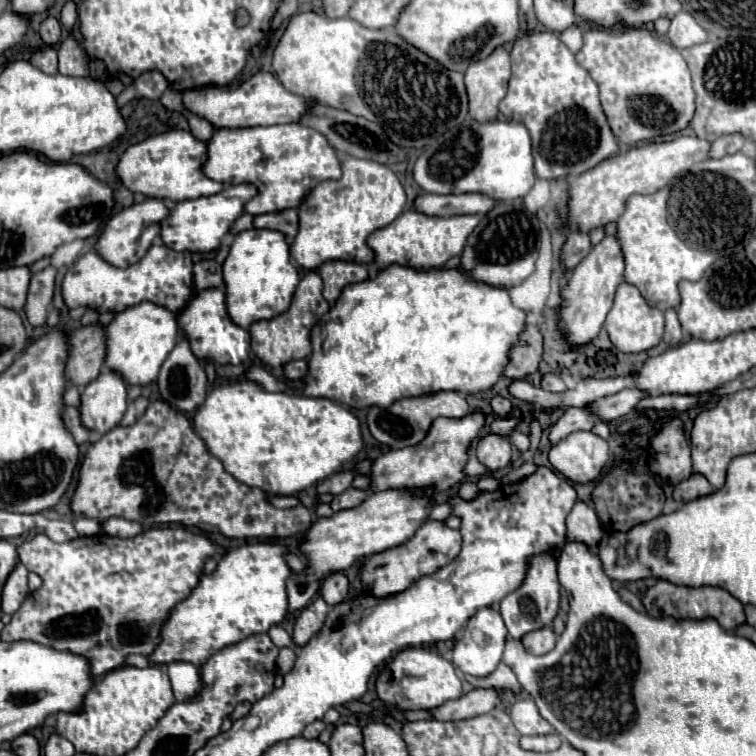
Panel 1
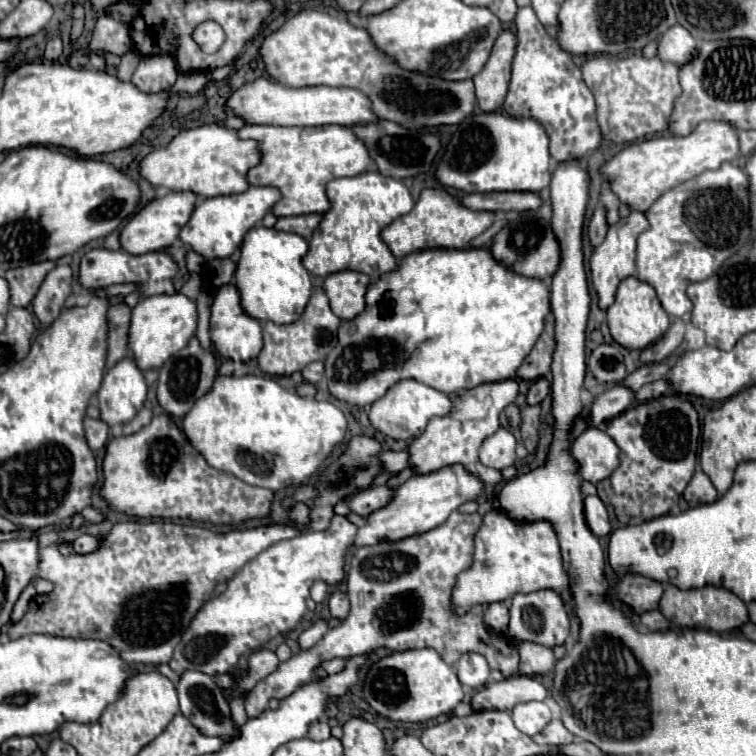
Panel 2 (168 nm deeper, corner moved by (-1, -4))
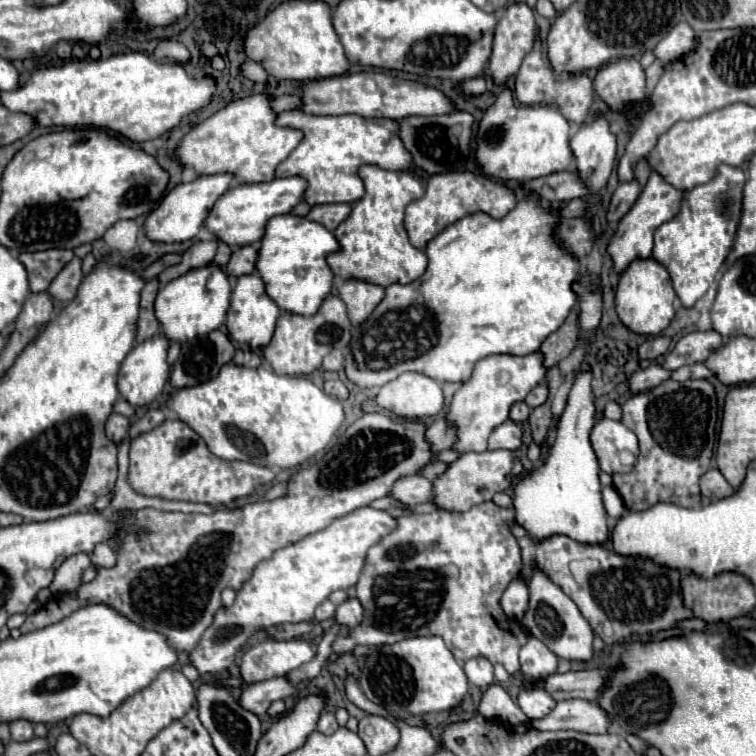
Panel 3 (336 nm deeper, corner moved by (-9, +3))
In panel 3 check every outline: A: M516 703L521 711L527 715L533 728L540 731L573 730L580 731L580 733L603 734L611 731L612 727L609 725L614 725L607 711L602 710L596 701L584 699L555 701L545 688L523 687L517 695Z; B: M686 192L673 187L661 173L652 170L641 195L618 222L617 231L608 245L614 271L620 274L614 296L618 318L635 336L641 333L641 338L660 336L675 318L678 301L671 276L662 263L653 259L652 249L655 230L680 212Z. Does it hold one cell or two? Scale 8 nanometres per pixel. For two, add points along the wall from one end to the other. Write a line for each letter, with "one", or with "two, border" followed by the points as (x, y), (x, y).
A: two, border (558, 701), (546, 715), (529, 721)
B: two, border (651, 256), (635, 258), (619, 273)

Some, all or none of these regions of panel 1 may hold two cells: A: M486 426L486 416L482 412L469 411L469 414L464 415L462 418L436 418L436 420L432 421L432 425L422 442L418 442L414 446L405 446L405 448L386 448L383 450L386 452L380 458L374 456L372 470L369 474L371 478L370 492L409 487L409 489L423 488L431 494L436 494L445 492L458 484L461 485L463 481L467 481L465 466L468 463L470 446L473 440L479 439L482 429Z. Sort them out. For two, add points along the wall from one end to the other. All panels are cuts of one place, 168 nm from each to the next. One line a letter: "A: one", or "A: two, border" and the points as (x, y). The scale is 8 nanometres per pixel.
A: one

